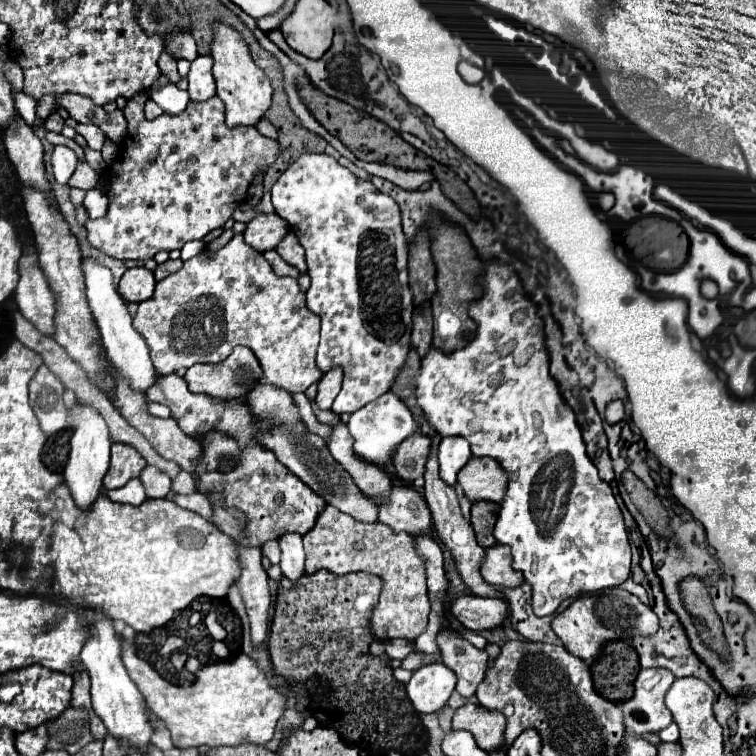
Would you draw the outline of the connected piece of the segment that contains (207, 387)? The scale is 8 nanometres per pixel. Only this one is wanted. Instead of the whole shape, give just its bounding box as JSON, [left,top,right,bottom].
[184,347,260,399]

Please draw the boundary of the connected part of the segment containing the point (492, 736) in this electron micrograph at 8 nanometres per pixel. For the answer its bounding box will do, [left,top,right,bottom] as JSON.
[452,703,506,751]

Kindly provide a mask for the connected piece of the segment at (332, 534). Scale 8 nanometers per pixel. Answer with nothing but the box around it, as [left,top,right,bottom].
[304,505,430,641]

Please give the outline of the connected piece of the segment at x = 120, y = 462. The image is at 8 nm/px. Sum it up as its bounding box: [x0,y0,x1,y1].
[104,443,146,489]

